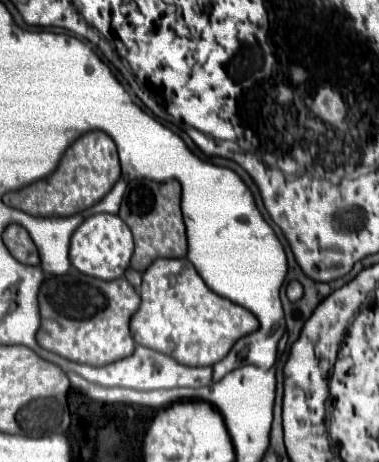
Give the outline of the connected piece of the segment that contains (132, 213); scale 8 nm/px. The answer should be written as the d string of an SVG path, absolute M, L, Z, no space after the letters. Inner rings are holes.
M177 180L129 182L119 216L127 222L135 238L131 268L145 272L145 268L149 268L149 264L153 264L153 260L157 258L185 258L187 256L187 236L185 236L185 224L183 224L183 214L181 214L181 184Z

